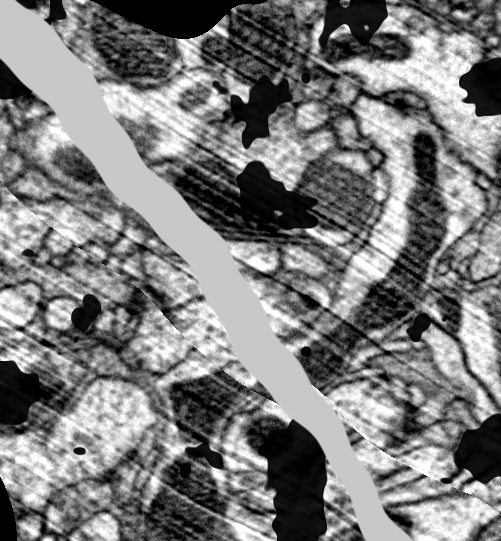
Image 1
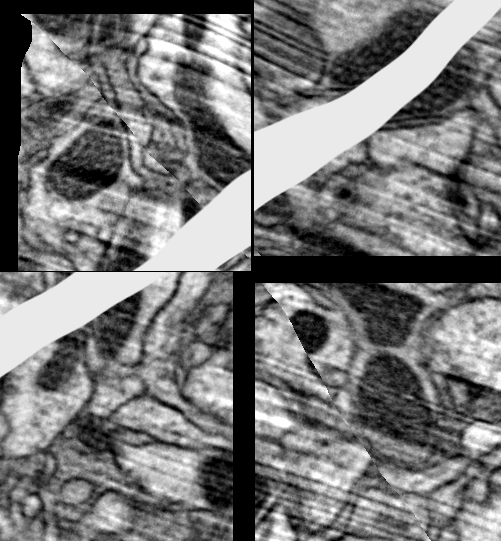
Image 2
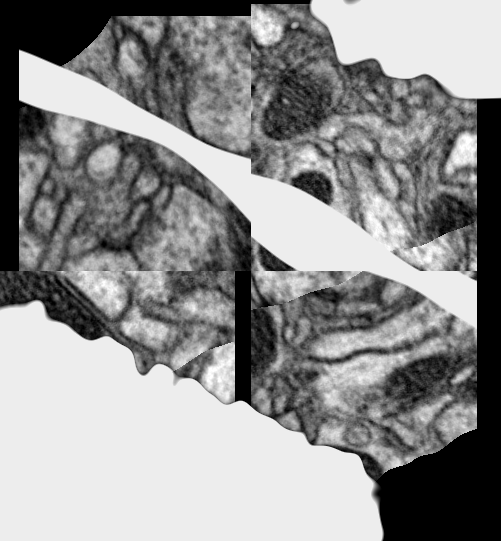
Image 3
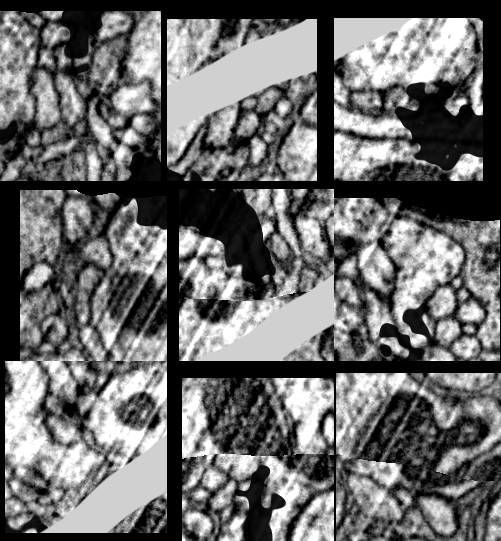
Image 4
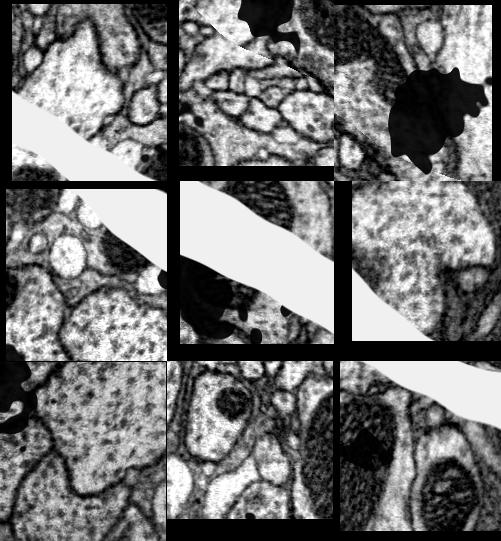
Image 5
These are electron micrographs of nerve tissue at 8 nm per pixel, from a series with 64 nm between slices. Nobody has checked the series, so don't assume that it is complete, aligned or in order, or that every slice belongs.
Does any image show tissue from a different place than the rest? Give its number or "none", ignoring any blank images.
5

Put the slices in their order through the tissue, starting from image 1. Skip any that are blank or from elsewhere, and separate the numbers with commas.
1, 2, 3, 4

